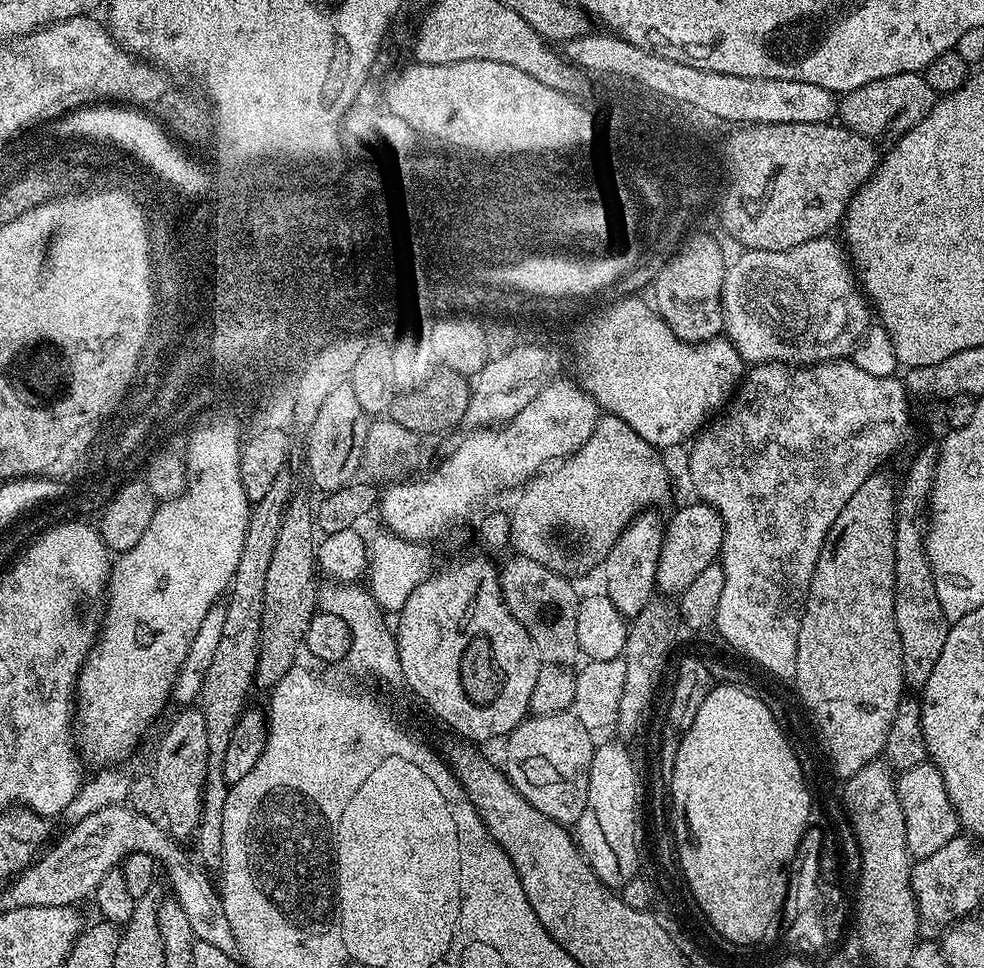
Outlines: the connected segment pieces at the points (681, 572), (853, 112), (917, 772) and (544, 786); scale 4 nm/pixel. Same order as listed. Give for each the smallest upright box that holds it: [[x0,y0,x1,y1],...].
[[656,502,724,594],[838,72,938,142],[896,762,961,860],[502,711,596,826]]

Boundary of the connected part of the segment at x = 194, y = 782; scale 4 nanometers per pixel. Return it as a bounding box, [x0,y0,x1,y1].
[152,706,208,841]

